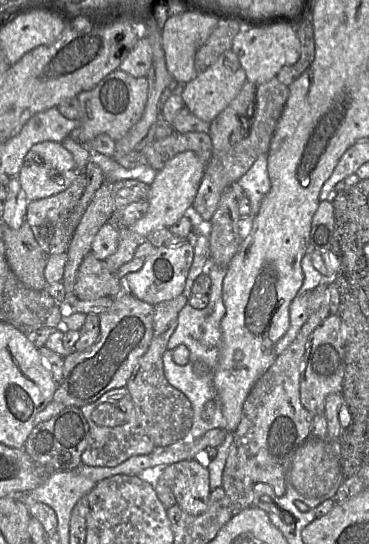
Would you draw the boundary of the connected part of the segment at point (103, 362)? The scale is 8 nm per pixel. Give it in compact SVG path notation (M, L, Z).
M127 290L114 296L110 308L98 315L100 334L96 343L87 350L73 351L64 357L62 376L56 383L52 401L80 408L112 389L126 387L134 367L151 343L153 314L153 305L137 299Z

